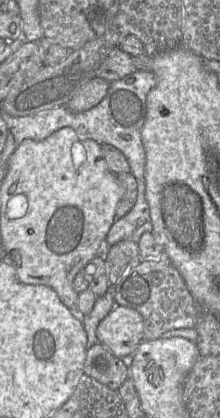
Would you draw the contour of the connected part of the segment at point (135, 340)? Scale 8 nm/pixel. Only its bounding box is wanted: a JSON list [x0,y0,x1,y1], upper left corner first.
[96,306,144,359]

